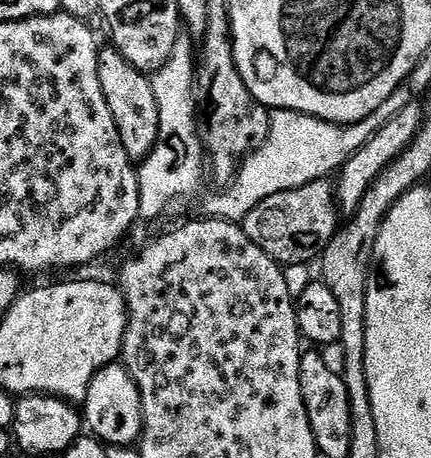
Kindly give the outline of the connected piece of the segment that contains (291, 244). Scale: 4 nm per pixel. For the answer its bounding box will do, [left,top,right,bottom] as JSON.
[241,178,341,265]

